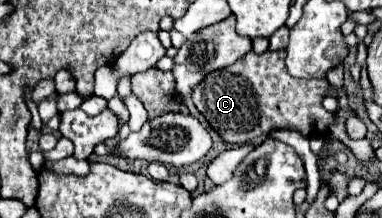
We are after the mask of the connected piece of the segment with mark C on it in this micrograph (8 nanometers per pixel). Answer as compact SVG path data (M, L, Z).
M250 50L244 58L224 70L214 70L196 86L192 100L224 142L246 144L272 130L294 130L306 138L328 136L328 130L336 120L334 112L328 112L322 106L330 82L326 78L294 78L288 74L284 60L286 50L268 50L264 54Z

